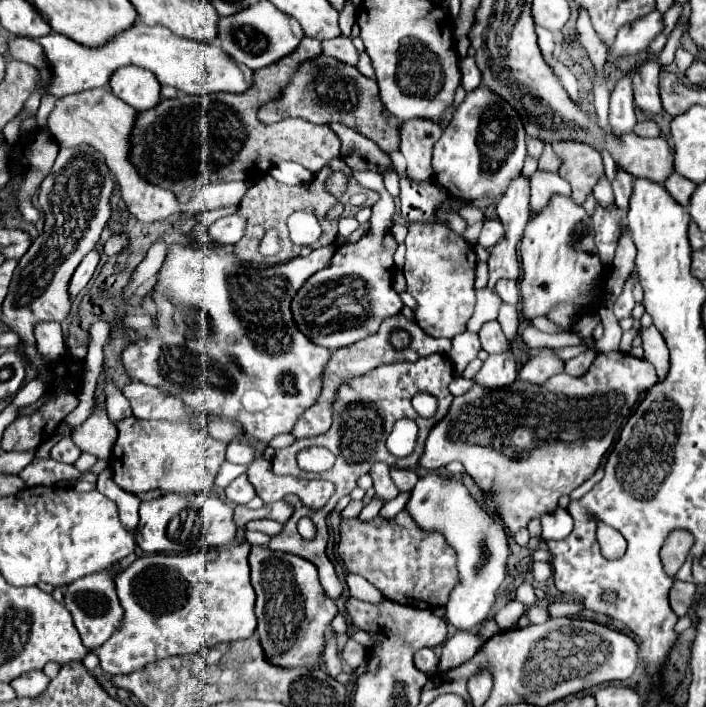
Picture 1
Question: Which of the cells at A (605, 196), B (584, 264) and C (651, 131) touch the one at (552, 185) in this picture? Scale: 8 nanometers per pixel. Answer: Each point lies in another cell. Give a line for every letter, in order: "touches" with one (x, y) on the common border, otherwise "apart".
A: apart
B: touches (550, 198)
C: apart

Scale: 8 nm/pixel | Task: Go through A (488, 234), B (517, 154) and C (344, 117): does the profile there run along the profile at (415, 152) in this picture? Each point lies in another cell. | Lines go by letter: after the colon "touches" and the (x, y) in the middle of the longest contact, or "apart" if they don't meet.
A: apart
B: touches (431, 153)
C: touches (399, 141)

